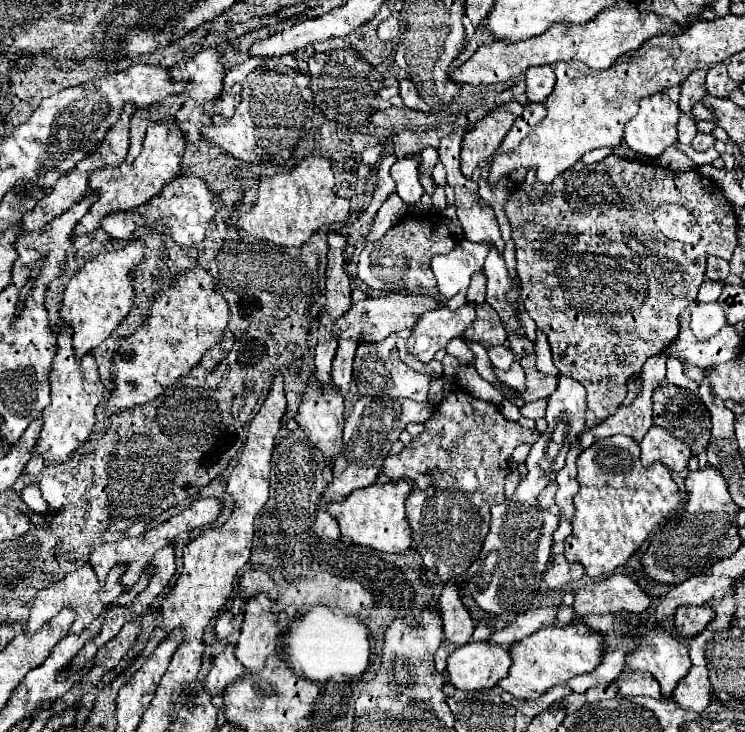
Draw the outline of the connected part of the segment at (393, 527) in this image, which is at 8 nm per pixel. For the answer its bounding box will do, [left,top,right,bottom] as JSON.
[326,480,412,554]

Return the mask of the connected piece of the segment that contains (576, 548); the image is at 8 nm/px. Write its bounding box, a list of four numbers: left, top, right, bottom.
[564,436,682,576]

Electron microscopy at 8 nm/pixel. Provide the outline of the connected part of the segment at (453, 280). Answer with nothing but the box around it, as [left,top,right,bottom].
[432,240,488,300]

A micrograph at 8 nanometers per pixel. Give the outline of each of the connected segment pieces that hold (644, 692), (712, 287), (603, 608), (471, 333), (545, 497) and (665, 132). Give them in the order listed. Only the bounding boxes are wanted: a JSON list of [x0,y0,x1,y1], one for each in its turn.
[[616,672,660,698],[696,280,722,302],[574,574,652,616],[464,304,506,348],[538,482,560,514],[624,94,680,158]]

